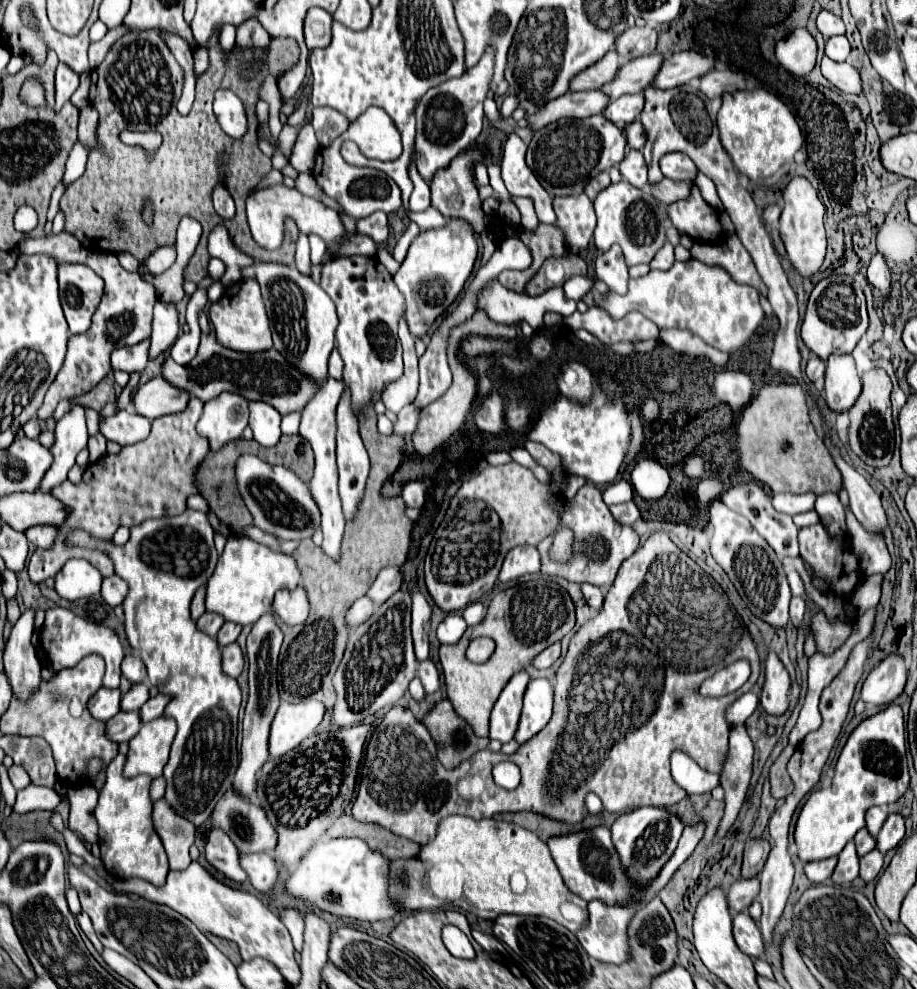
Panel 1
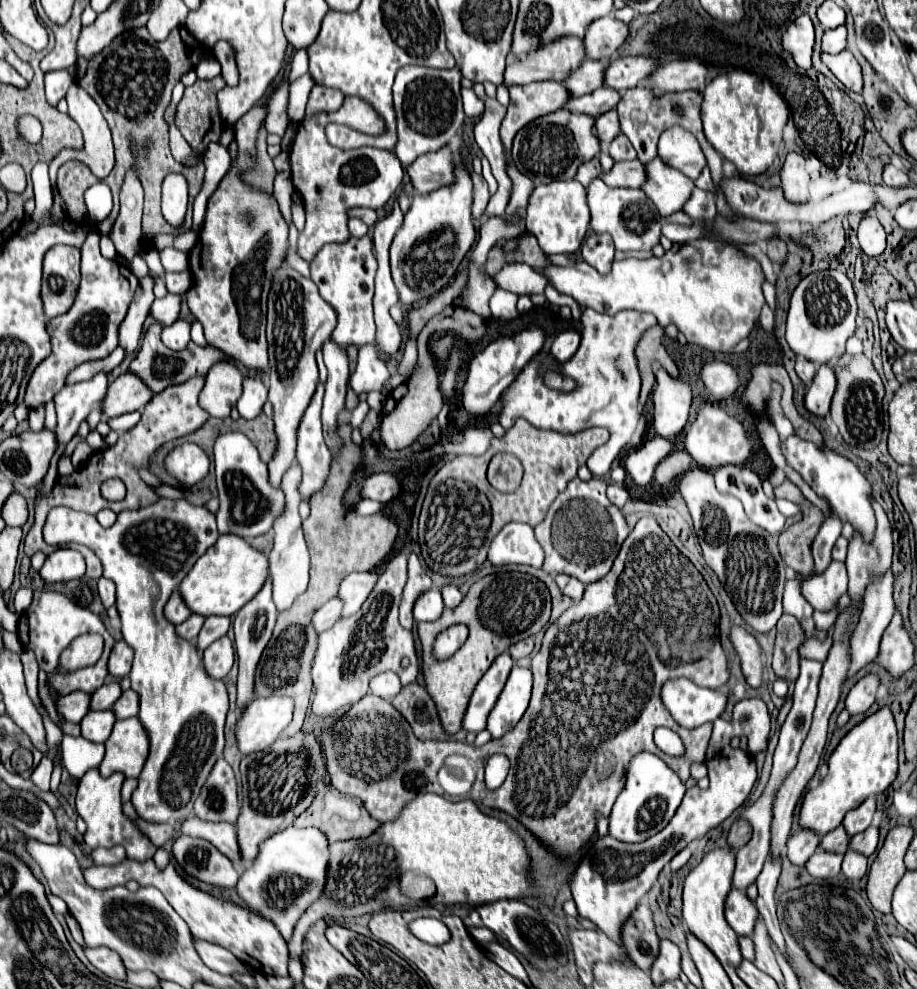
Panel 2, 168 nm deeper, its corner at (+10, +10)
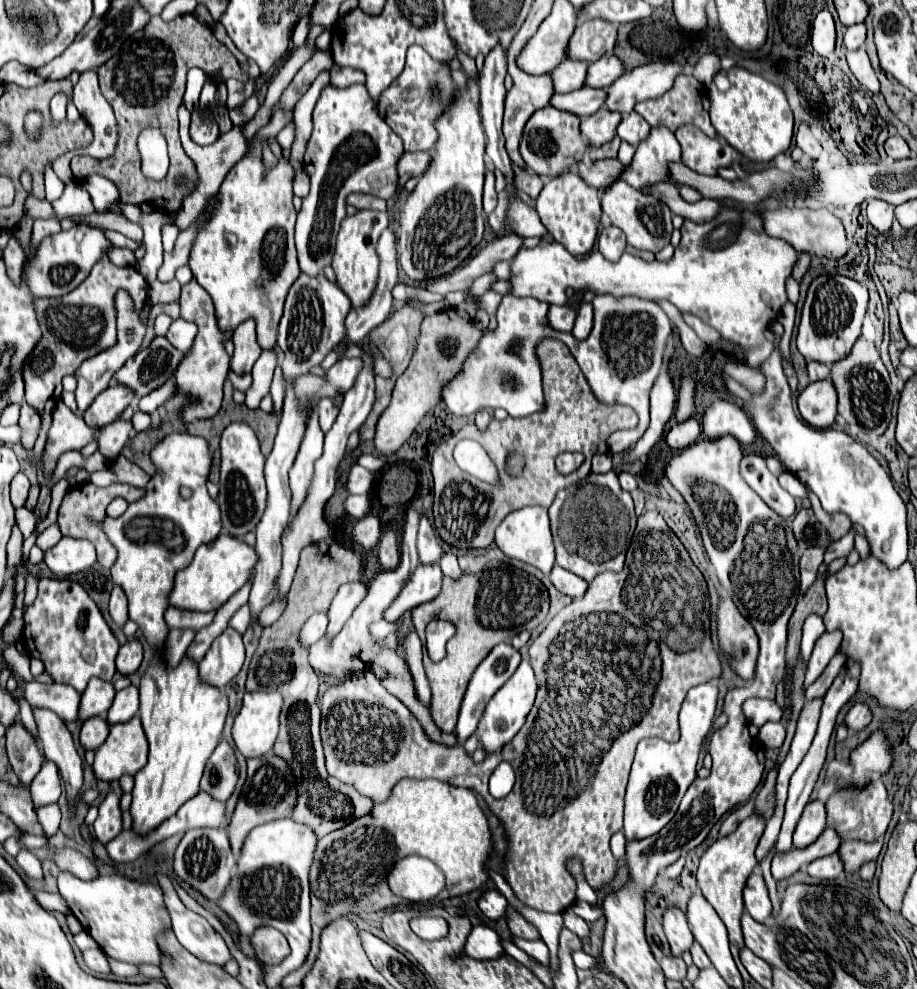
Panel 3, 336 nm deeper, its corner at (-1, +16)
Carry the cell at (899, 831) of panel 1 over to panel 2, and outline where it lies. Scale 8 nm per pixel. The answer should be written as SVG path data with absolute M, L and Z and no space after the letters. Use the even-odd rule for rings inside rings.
M873 824L865 832L853 836L849 840L849 850L855 850L855 852L859 852L863 856L871 856L875 852L875 848L877 848L877 838L879 838L879 828Z

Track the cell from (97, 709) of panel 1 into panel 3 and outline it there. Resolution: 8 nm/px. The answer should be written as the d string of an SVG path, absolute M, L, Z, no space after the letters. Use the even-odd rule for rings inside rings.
M32 680L32 682L26 682L22 688L18 688L14 692L14 698L18 698L20 694L26 696L30 706L48 708L66 722L78 720L82 694L76 692L72 686L66 686L66 684L50 684L48 686L48 684L40 684L40 682Z

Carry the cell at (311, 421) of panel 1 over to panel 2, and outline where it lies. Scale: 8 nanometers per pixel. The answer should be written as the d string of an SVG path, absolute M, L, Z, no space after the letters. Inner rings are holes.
M323 384L317 386L311 404L305 410L297 438L297 462L303 468L303 482L299 488L305 500L309 500L311 494L321 490L331 464L331 452L323 440L321 430L321 402L323 402Z

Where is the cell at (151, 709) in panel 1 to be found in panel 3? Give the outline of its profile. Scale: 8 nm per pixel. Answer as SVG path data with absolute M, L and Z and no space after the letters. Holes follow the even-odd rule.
M128 686L128 688L116 692L114 704L110 706L106 720L110 724L126 722L126 720L130 720L132 716L138 714L138 708L140 708L140 692L138 692L136 686Z

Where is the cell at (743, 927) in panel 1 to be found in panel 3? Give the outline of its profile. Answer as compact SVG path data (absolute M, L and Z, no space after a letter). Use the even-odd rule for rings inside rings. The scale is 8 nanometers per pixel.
M752 874L746 882L744 908L756 922L766 922L770 918L772 904L770 904L770 898L768 898L766 884L764 884L762 876L758 876L758 874Z

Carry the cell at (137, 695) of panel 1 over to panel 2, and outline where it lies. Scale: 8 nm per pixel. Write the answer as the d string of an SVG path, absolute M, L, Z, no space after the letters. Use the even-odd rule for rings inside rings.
M117 682L103 684L95 692L91 692L91 704L89 706L91 706L91 710L109 710L119 696L121 696L121 688Z

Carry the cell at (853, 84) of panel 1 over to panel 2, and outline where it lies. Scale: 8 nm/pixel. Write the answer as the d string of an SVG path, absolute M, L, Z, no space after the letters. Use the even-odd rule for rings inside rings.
M843 50L841 54L821 54L821 60L827 64L827 68L843 82L843 86L851 92L861 94L863 78L861 78L861 66L855 60L855 56L849 50Z

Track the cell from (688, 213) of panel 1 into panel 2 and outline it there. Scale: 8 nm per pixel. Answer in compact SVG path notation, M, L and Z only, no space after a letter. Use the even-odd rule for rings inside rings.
M659 156L643 166L647 180L641 190L645 190L645 196L657 206L659 214L671 216L673 212L679 212L695 188L693 180L667 166Z

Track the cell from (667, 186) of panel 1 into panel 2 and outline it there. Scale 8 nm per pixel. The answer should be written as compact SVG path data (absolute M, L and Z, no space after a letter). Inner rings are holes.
M625 160L615 162L609 172L603 172L601 180L613 188L641 188L645 182L645 170L639 160Z

